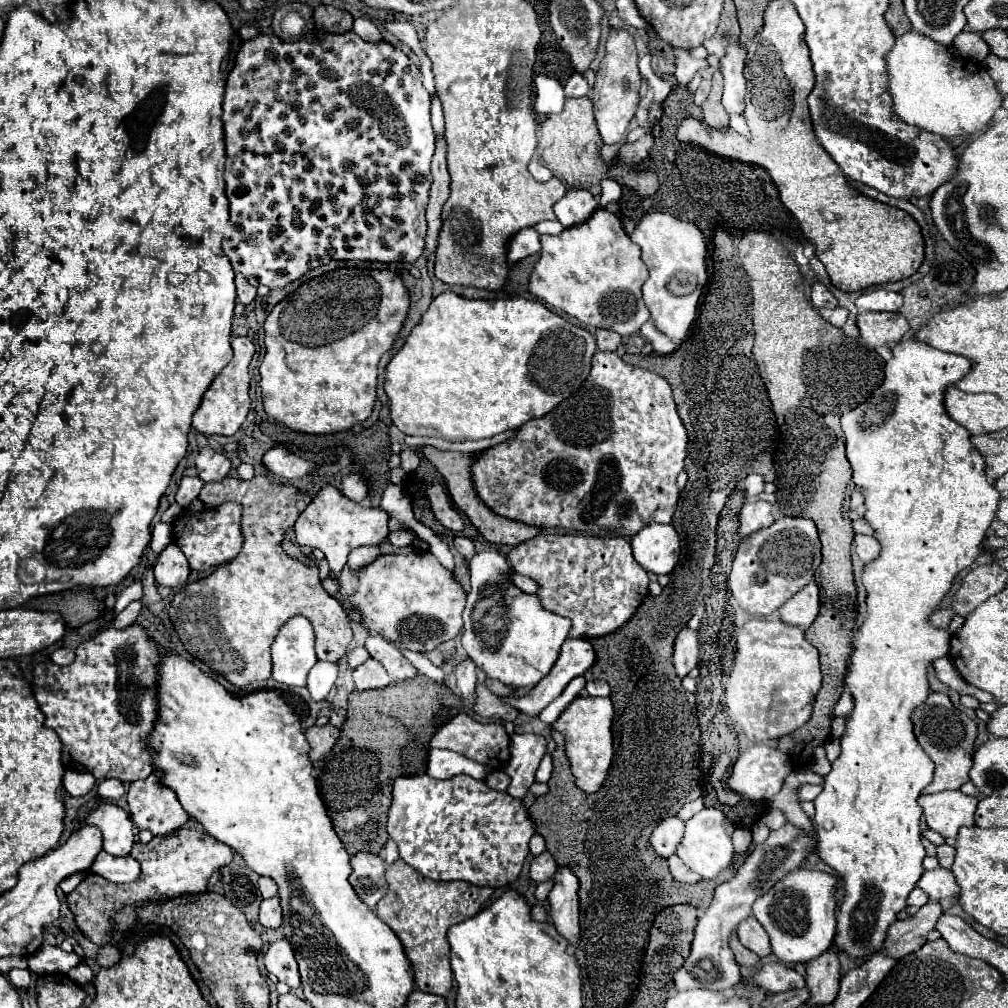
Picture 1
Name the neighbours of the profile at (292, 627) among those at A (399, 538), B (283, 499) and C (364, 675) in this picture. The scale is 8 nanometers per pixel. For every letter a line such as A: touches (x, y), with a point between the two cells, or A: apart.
A: apart
B: touches (279, 629)
C: apart

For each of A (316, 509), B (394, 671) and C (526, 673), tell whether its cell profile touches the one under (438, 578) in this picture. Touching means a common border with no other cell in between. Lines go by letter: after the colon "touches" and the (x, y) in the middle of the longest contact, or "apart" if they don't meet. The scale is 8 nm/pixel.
A: touches (339, 574)
B: touches (384, 638)
C: touches (462, 613)

